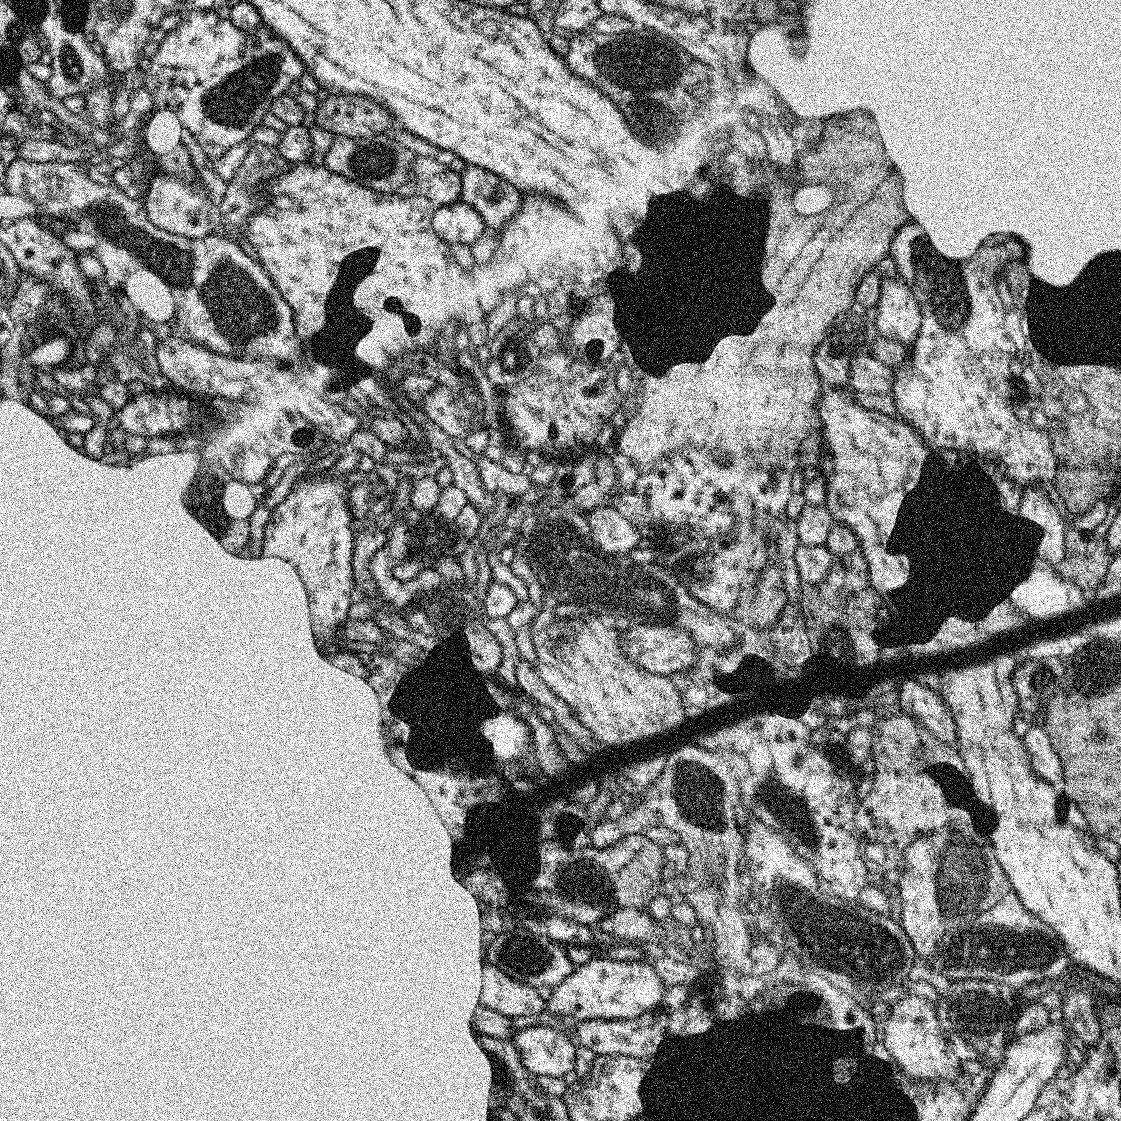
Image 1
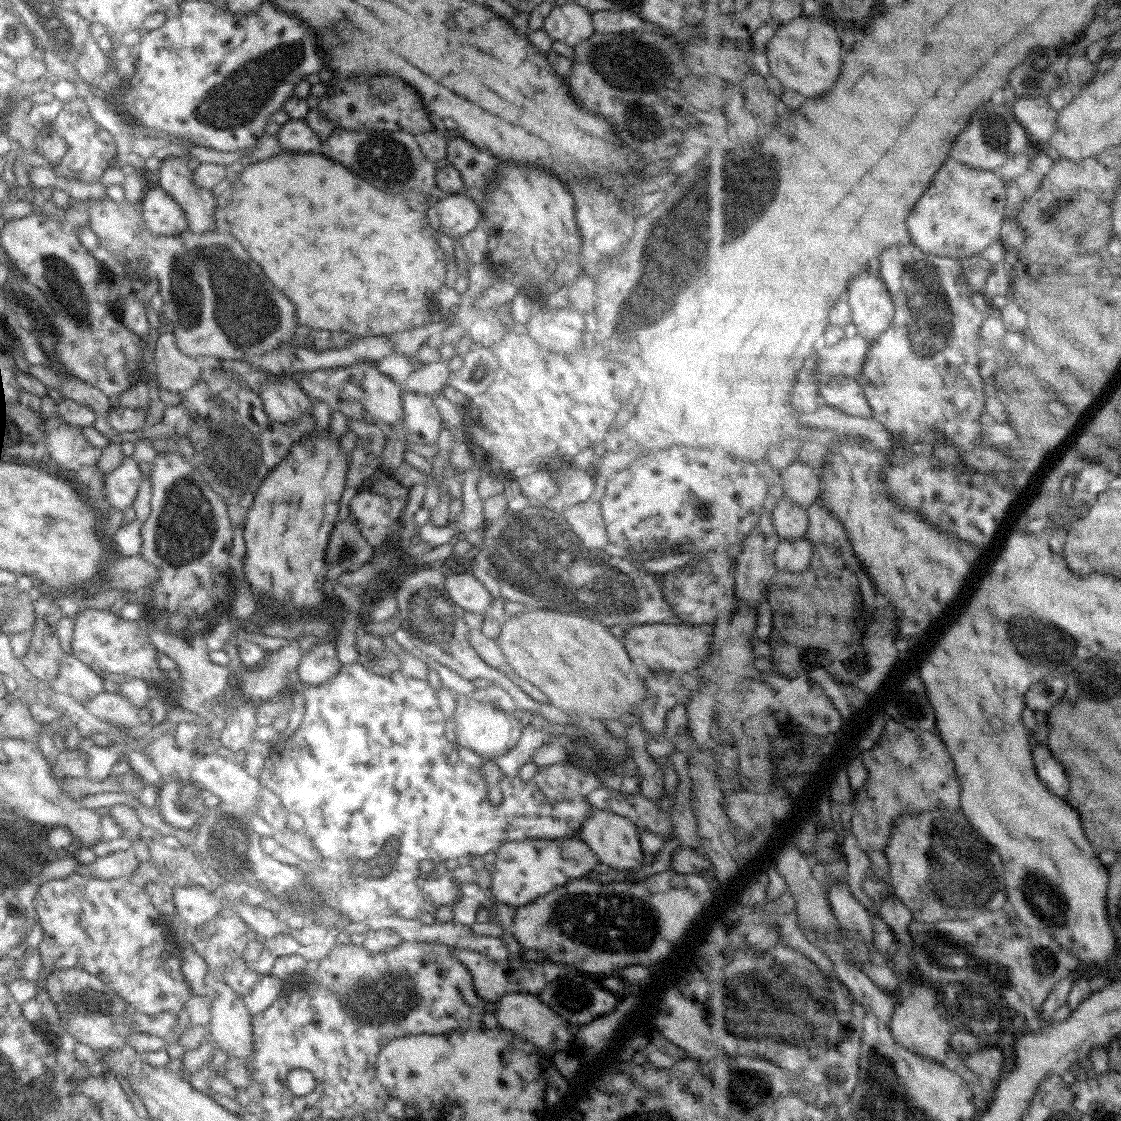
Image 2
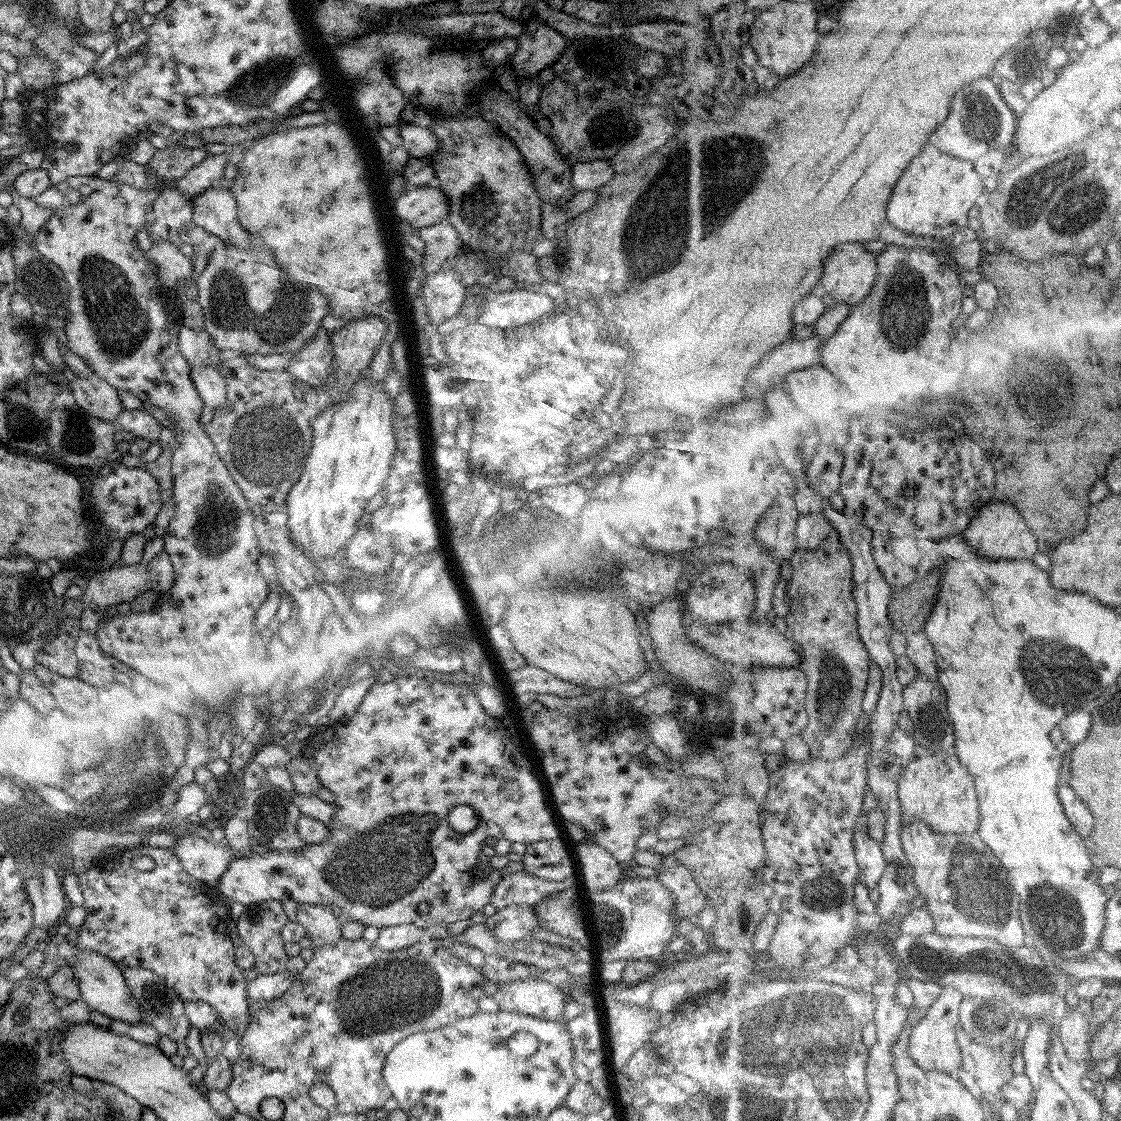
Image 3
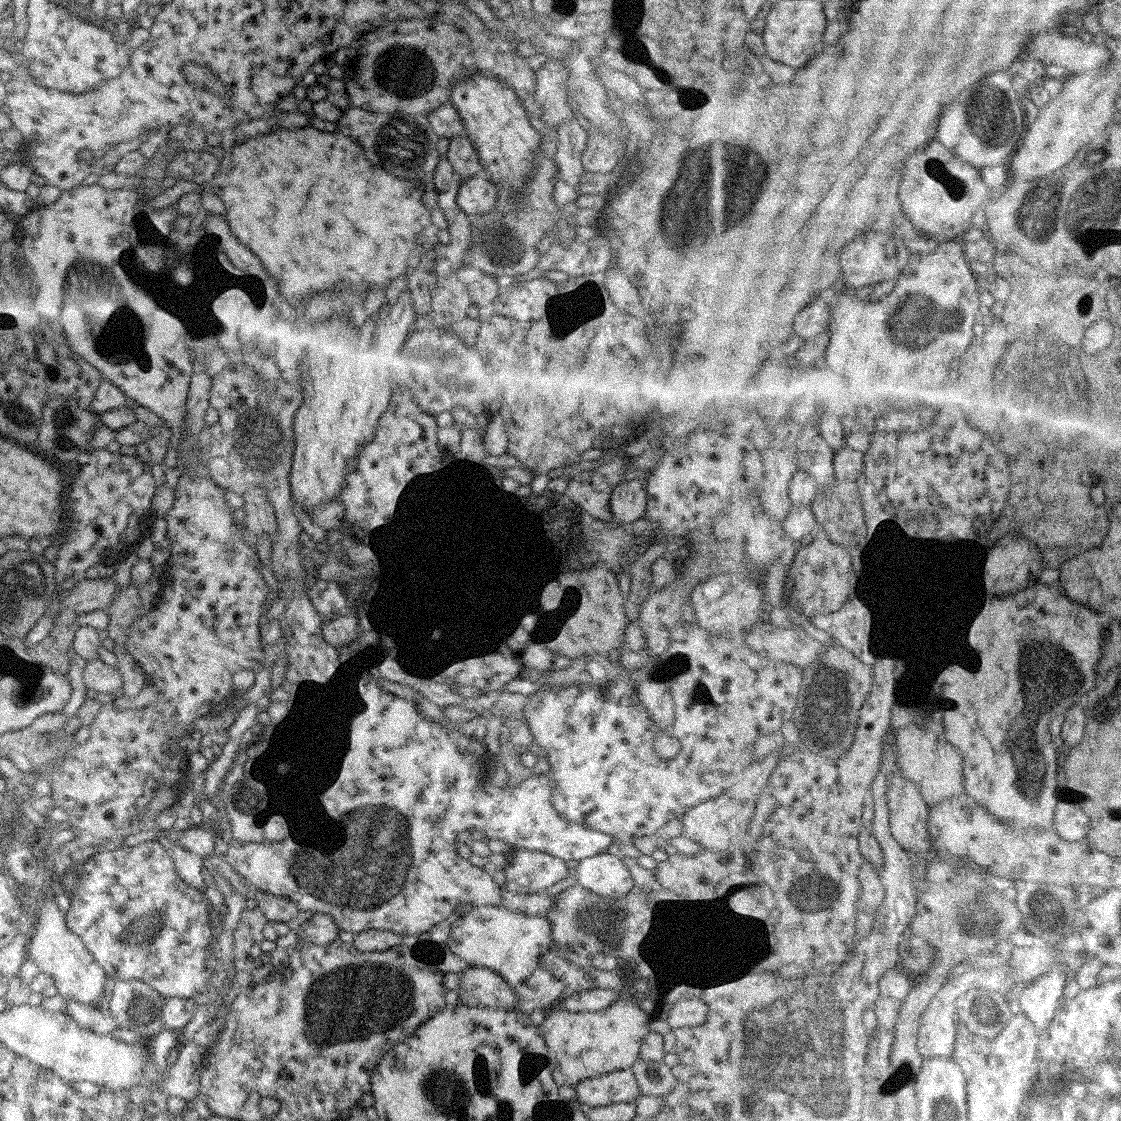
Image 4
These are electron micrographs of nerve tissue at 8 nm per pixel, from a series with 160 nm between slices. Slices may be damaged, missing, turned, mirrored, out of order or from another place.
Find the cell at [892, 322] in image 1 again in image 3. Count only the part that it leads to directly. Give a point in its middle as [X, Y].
[851, 273]

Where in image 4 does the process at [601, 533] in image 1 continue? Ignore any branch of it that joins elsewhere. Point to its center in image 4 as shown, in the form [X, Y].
[628, 502]

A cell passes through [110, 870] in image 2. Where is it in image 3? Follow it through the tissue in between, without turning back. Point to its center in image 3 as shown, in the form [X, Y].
[205, 861]

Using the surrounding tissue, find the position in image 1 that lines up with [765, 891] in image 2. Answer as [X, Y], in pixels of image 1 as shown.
[781, 895]

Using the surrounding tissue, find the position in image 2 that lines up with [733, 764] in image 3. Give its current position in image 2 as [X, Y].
[756, 765]

